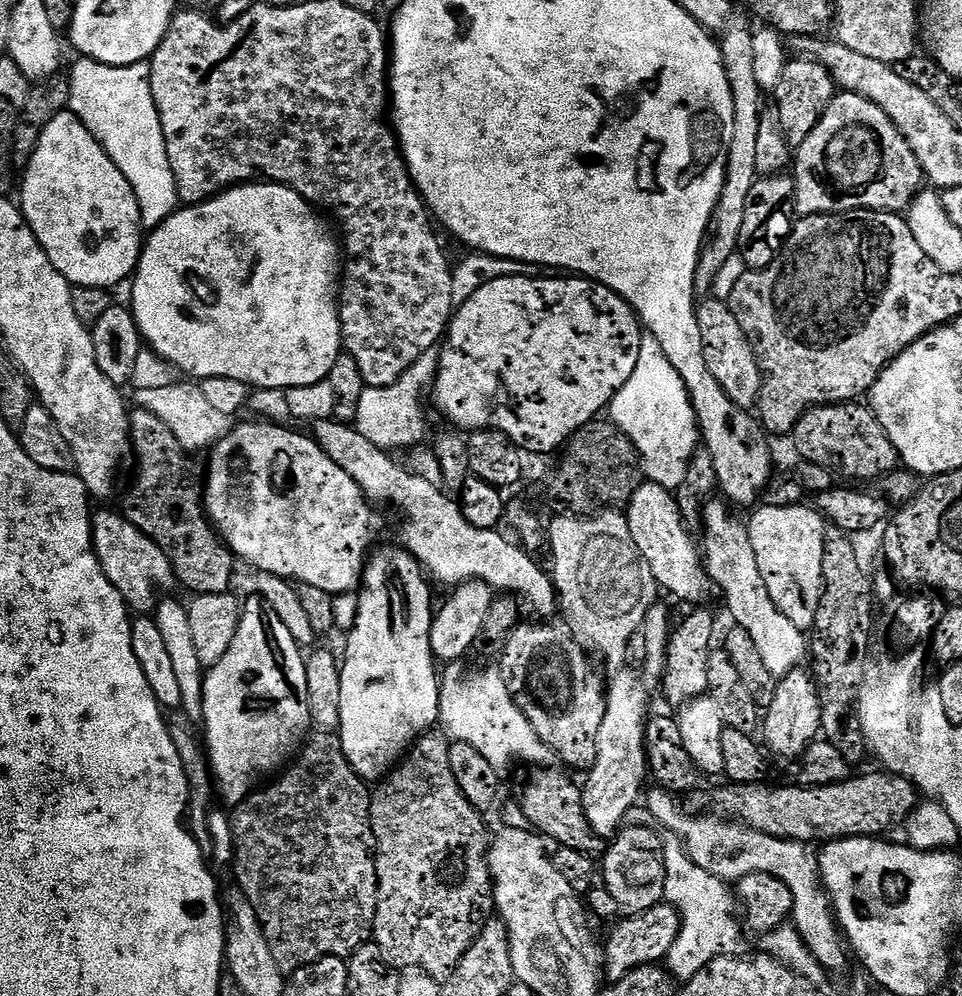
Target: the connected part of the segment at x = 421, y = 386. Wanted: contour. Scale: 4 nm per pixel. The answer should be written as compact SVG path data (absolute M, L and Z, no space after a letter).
M431 348L426 350L426 354L422 354L422 358L418 358L418 362L414 362L414 366L410 366L410 370L406 370L406 374L402 374L402 378L398 378L398 382L385 388L365 387L362 398L358 402L358 414L354 421L354 427L360 431L362 438L370 438L374 446L385 450L412 448L415 444L422 443L424 440L424 396L426 400L426 393L431 389L439 368L440 353L436 348Z

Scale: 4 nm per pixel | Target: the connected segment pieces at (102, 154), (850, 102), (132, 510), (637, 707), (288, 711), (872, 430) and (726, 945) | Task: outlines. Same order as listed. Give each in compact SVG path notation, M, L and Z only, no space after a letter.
M72 111L59 112L44 127L22 176L24 185L20 188L19 207L34 230L42 250L46 250L50 262L68 279L69 284L78 288L94 286L112 290L115 284L122 283L124 279L125 283L135 273L146 239L145 233L140 233L140 203L130 182L126 182L126 174L114 166L104 147Z
M841 91L833 98L826 110L826 114L820 116L818 126L814 126L814 130L810 130L810 138L806 138L806 142L802 142L795 149L794 179L796 181L796 216L800 218L805 216L851 214L861 210L866 212L894 212L904 214L907 213L912 201L915 200L917 194L922 191L926 184L926 177L922 166L918 162L918 158L914 158L914 150L910 150L910 142L906 142L906 138L902 138L898 126L894 126L894 122L890 122L890 118L886 118L886 110L878 110L878 106L874 106L874 102L870 102L853 92L845 91Z
M136 408L131 413L130 427L136 473L124 496L124 519L142 530L142 534L150 537L168 555L177 581L181 585L184 583L192 594L205 596L228 592L234 563L232 549L213 528L204 510L202 480L192 473L189 453L182 442L174 438L170 426L146 410Z
M657 602L646 614L638 633L638 648L644 657L640 660L640 672L628 672L629 670L620 670L615 673L616 676L610 680L610 687L607 689L607 710L606 716L602 720L602 727L598 732L598 758L595 764L587 771L586 782L582 784L583 808L588 816L591 828L594 832L605 840L611 839L622 826L622 823L631 813L632 808L639 801L637 800L644 780L648 778L647 761L647 729L646 723L650 714L648 704L652 696L652 687L654 689L661 683L664 675L664 669L667 666L669 637L674 631L674 620L668 617L668 608L663 602Z
M252 594L248 601L246 599L243 601L238 630L234 634L234 642L230 642L230 650L222 654L222 658L213 668L207 669L204 677L202 727L204 727L204 736L208 739L207 759L215 791L218 794L220 791L221 798L229 806L240 804L257 791L261 782L279 773L299 753L305 743L313 727L306 694L305 659L305 653L301 645L297 644L294 634L290 634L290 630L282 626L282 622L259 595Z
M845 402L842 404L822 404L813 406L804 417L797 422L794 429L796 436L796 452L801 461L817 464L837 473L845 472L853 476L853 481L876 480L897 471L900 456L896 452L894 442L882 430L876 413L871 407L860 402Z
M669 835L664 840L664 861L664 900L680 914L680 936L666 957L667 967L673 977L694 977L707 969L710 961L715 960L717 956L743 953L746 932L738 915L738 900L733 889L725 881L694 863L688 856L688 849L684 847L683 840L678 836Z

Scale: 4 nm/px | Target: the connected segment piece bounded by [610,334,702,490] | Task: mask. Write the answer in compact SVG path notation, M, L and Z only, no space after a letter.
M641 335L638 366L634 366L634 374L630 374L626 386L616 392L610 405L610 419L622 430L622 434L630 438L630 442L634 442L640 455L643 475L651 483L675 490L683 482L702 435L686 386L678 370L670 366L670 358L662 354L658 338Z

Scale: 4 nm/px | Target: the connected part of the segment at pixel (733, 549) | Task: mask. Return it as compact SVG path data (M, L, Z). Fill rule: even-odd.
M712 498L704 505L702 531L705 540L704 544L702 540L702 558L713 585L718 592L720 588L728 603L731 623L750 634L770 674L777 678L786 676L809 659L810 640L805 629L794 626L794 622L790 622L790 618L786 618L786 614L774 606L774 598L770 598L770 590L766 590L766 582L762 582L762 574L758 571L758 558L754 558L754 546L750 546L748 525L735 514L720 498Z

